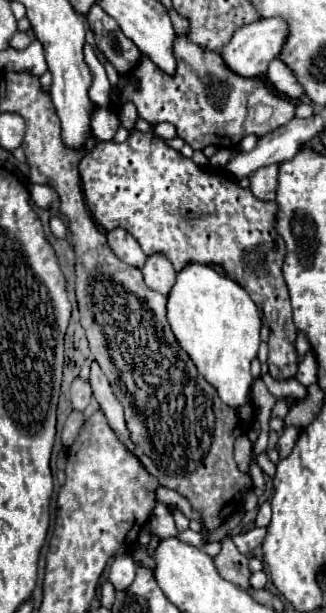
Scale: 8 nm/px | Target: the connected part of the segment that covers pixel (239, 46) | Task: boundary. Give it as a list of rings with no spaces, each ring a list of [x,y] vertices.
[[[262,18],[258,22],[252,22],[248,26],[242,26],[236,30],[228,46],[222,50],[224,62],[228,62],[230,70],[236,70],[236,74],[244,74],[246,78],[252,76],[262,76],[268,70],[268,64],[282,52],[286,40],[288,40],[288,24],[284,18]]]

